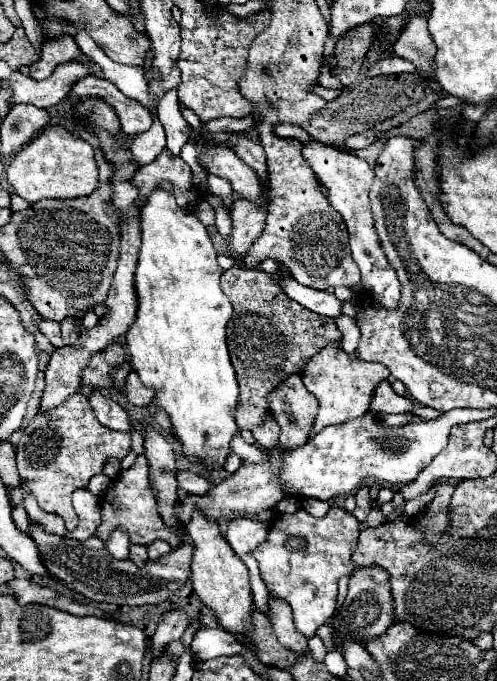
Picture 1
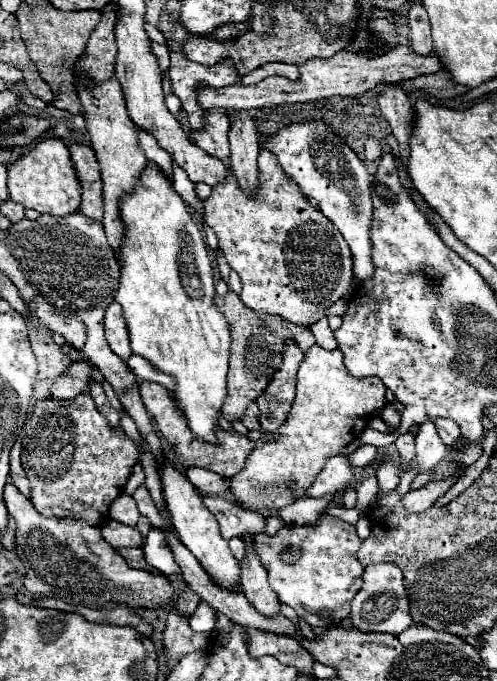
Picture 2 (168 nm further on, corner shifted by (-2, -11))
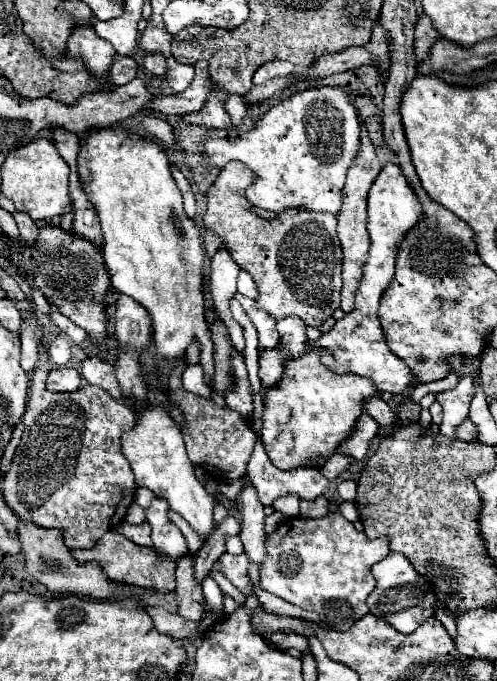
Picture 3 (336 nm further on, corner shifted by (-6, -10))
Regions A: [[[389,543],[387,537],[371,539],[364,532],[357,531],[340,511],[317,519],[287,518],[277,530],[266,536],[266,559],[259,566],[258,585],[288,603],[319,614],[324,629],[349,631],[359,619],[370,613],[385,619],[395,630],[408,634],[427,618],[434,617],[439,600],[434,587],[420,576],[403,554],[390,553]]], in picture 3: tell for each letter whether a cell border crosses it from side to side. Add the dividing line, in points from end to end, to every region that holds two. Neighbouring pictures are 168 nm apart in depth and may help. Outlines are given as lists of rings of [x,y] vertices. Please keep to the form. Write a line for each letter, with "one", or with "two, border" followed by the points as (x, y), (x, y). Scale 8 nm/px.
A: two, border (390, 553), (371, 567), (370, 571), (376, 583), (365, 600), (370, 612)

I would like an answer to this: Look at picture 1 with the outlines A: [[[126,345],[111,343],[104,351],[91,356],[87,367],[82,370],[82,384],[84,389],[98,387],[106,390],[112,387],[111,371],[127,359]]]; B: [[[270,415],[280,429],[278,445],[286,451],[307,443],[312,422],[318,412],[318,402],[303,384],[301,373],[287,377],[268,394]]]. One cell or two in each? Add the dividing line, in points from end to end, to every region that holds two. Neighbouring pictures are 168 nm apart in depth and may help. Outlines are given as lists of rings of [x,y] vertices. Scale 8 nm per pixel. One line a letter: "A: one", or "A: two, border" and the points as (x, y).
A: one
B: one

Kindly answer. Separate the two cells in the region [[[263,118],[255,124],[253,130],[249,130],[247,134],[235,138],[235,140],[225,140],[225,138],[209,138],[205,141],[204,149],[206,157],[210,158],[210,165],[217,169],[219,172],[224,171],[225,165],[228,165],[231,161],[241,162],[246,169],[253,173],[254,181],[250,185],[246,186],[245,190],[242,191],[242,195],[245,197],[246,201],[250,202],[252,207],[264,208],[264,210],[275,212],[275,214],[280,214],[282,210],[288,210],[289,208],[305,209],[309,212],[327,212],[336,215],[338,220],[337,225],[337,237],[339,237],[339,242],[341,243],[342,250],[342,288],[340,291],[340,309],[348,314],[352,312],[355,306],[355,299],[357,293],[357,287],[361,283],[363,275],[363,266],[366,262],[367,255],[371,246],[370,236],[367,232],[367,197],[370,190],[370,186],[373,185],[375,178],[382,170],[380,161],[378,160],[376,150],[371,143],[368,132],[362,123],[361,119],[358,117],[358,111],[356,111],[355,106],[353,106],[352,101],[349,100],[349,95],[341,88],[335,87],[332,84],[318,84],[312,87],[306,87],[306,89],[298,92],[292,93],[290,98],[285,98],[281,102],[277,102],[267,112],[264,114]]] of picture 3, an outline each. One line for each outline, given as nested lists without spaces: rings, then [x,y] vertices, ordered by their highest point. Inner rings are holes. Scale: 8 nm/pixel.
[[[320,83],[292,93],[290,98],[277,102],[264,115],[253,130],[235,140],[225,138],[206,140],[204,153],[210,158],[210,165],[220,172],[224,171],[225,165],[229,162],[238,161],[253,173],[254,181],[242,191],[242,195],[252,207],[264,208],[275,214],[280,214],[282,210],[289,208],[297,208],[337,215],[342,206],[342,190],[348,168],[357,157],[360,138],[358,111],[349,100],[349,95],[332,84]]]
[[[358,119],[360,123],[360,138],[359,138],[359,147],[357,152],[357,157],[353,159],[353,162],[350,163],[348,172],[346,175],[346,181],[343,185],[342,190],[342,206],[341,209],[337,212],[337,237],[339,237],[339,242],[341,243],[342,250],[342,288],[340,291],[340,309],[348,314],[352,312],[355,306],[355,299],[357,293],[357,287],[359,287],[359,283],[361,283],[362,275],[363,275],[363,266],[366,262],[367,255],[371,246],[370,236],[367,232],[367,197],[370,190],[370,186],[373,185],[375,178],[382,170],[382,166],[380,161],[378,160],[376,150],[371,143],[371,139],[369,138],[368,132],[362,123],[361,119]]]

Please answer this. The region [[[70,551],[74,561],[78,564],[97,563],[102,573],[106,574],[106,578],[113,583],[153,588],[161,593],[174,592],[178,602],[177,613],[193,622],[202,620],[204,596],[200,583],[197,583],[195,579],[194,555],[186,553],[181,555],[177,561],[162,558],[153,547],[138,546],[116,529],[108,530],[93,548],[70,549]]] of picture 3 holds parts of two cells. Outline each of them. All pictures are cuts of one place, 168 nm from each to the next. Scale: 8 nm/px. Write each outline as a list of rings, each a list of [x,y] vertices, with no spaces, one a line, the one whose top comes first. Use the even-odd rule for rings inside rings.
[[[116,529],[108,530],[100,542],[93,548],[70,549],[74,561],[78,564],[97,563],[106,578],[119,585],[153,588],[161,593],[174,592],[176,590],[176,565],[177,561],[162,558],[153,547],[138,546],[135,542],[125,538]]]
[[[190,553],[181,555],[176,565],[177,613],[187,620],[202,620],[204,596],[200,583],[195,579],[195,557]]]

